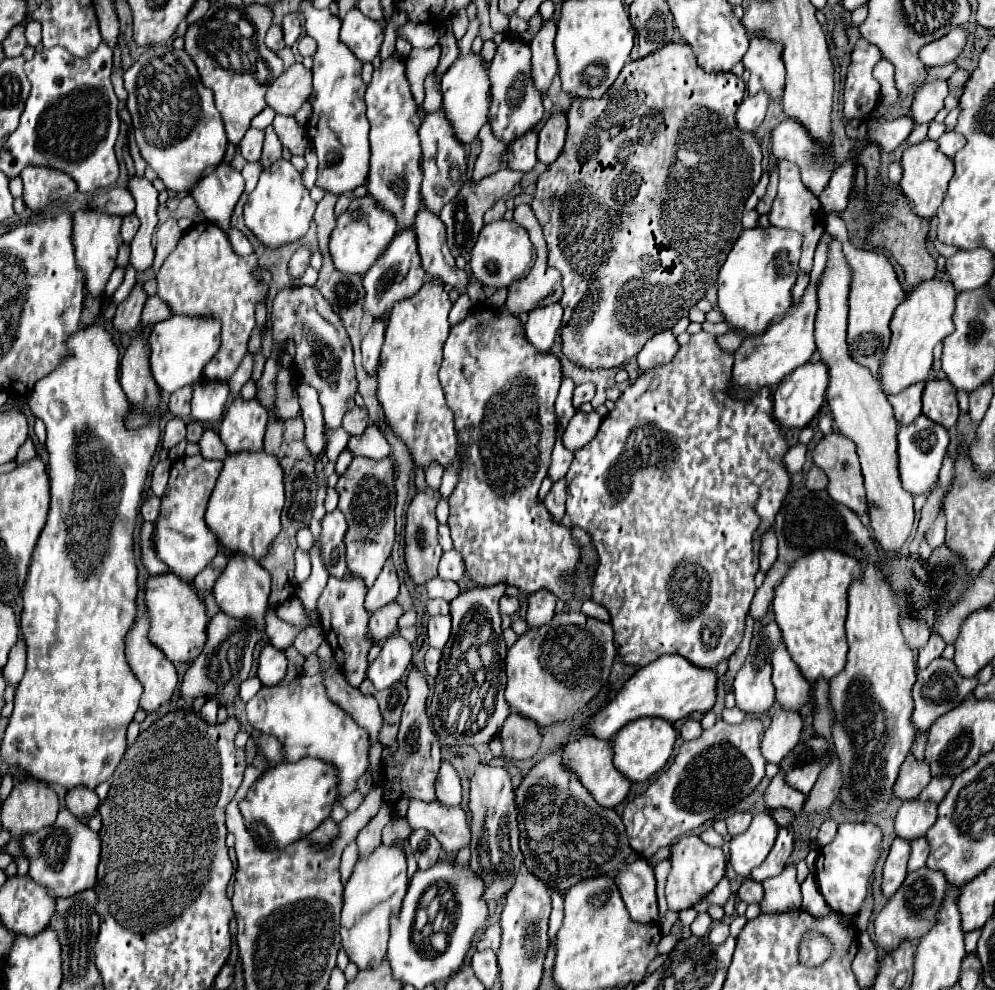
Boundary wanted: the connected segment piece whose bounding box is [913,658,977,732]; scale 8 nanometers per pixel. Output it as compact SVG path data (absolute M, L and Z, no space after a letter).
M937 658L935 662L931 662L925 670L917 672L917 682L913 686L913 702L915 702L915 710L913 710L913 724L917 730L927 732L929 726L943 716L945 712L953 710L955 706L959 706L977 686L977 678L963 678L959 676L955 664L951 660L945 658Z

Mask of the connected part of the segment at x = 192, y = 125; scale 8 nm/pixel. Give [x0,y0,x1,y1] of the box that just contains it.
[125,44,227,192]

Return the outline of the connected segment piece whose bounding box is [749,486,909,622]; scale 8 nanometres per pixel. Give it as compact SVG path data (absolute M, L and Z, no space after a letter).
M791 486L779 512L777 512L777 520L775 520L775 534L779 538L779 552L781 556L777 556L773 568L767 572L765 582L761 584L761 588L755 592L755 598L751 602L751 618L755 622L763 620L763 616L769 610L769 604L773 600L773 588L777 586L777 582L781 582L781 578L785 576L785 570L801 556L809 554L811 550L819 550L819 548L831 548L831 550L841 550L847 552L851 556L855 556L857 560L863 560L865 556L871 554L871 558L877 558L883 566L883 570L887 570L887 574L893 580L893 586L901 592L901 600L905 600L905 584L909 580L909 558L901 556L901 558L885 558L881 554L881 548L877 546L877 542L871 538L869 530L861 524L861 520L857 518L857 514L853 514L847 506L833 502L833 498L827 494L827 490L807 490L805 486Z

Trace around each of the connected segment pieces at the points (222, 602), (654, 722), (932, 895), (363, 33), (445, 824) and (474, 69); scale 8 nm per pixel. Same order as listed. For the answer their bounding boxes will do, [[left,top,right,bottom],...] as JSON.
[[215,556,271,632],[613,718,675,782],[875,866,947,952],[341,8,383,62],[407,800,471,854],[439,54,489,144]]

